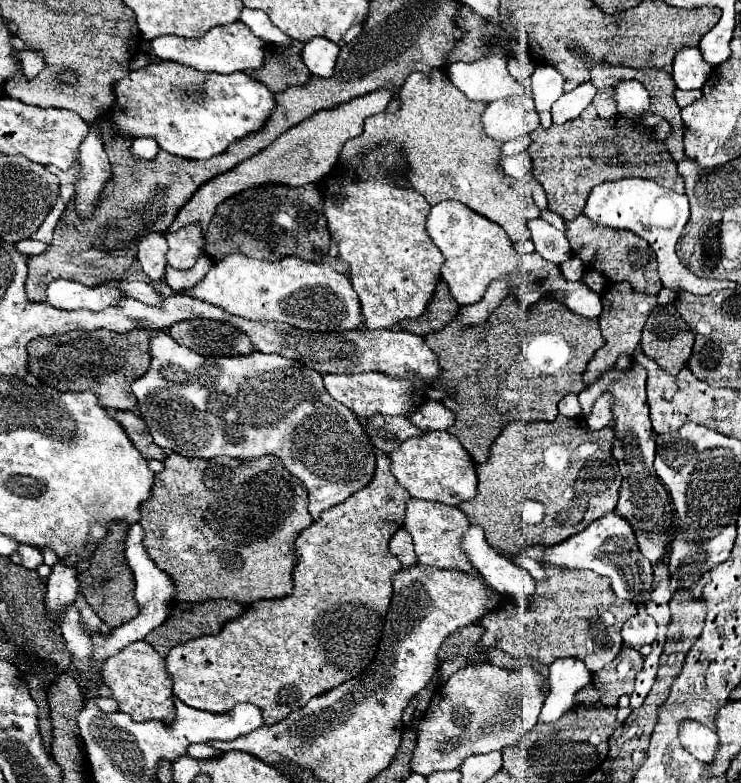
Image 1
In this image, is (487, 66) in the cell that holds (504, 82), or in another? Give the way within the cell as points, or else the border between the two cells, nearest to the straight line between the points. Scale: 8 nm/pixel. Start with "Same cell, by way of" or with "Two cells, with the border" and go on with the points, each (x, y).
Same cell, by way of (494, 77)

